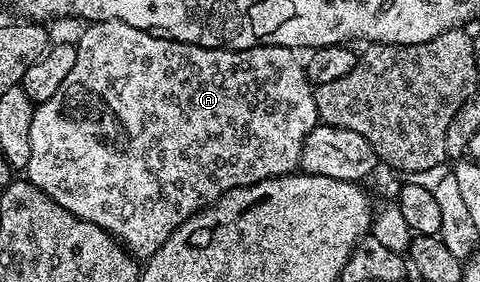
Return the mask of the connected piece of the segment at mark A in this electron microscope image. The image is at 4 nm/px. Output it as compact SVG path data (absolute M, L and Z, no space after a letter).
M95 21L87 24L74 45L76 63L68 71L68 79L60 83L52 99L41 102L35 108L32 119L32 155L24 170L25 180L30 181L44 195L48 195L64 211L72 211L88 223L96 223L121 241L135 258L149 259L178 227L196 213L219 201L225 193L245 185L255 185L264 179L284 177L299 168L298 160L304 147L304 139L318 124L315 86L310 84L299 54L279 45L257 45L251 49L209 49L176 41L169 35L159 35L148 29L128 27L123 21Z

